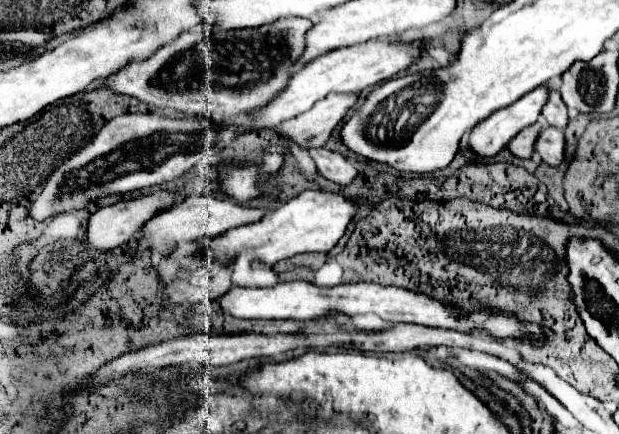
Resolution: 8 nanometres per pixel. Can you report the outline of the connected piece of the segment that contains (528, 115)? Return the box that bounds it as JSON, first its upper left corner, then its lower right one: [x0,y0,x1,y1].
[468,86,548,158]

